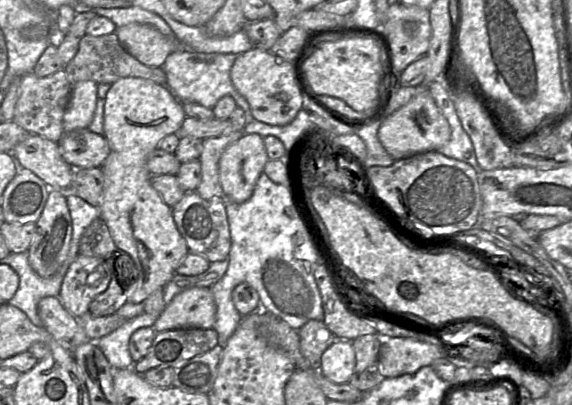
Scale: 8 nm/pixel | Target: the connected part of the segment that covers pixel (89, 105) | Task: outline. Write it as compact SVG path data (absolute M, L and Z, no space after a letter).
M90 80L72 85L71 97L63 117L64 133L88 128L93 120L98 100L97 85Z

